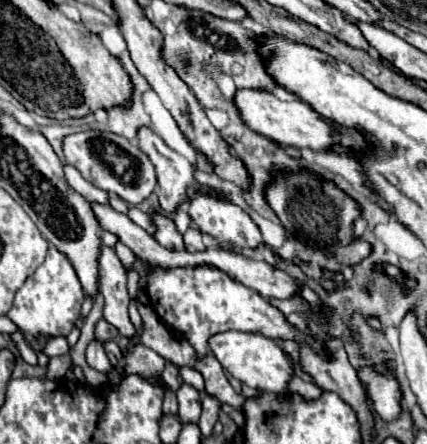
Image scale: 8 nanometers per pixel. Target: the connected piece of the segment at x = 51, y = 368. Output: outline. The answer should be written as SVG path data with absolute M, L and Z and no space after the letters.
M70 351L58 359L50 359L50 365L48 365L48 371L46 371L46 377L54 377L54 379L62 379L66 375L66 371L70 369L72 365L72 359L70 359Z

